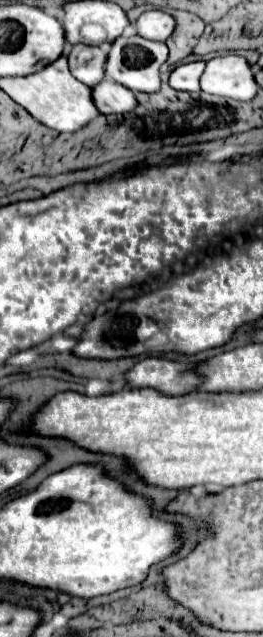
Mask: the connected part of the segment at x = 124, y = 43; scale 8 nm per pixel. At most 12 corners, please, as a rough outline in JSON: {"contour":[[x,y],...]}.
{"contour":[[135,37],[111,43],[105,73],[131,91],[161,89],[167,45]]}

